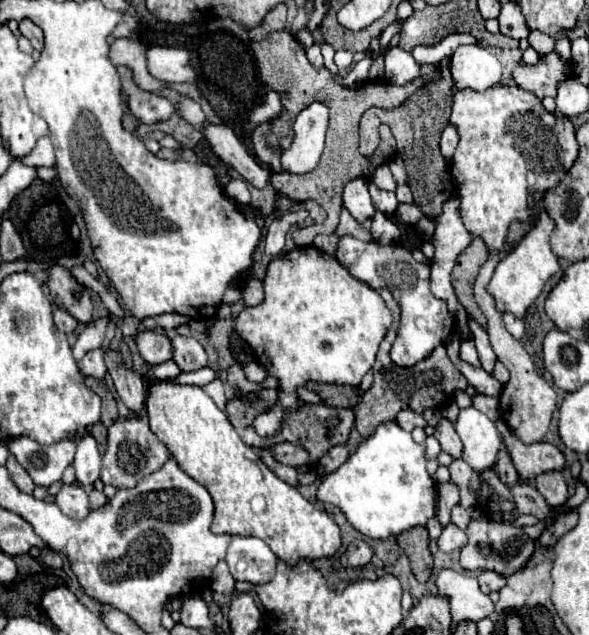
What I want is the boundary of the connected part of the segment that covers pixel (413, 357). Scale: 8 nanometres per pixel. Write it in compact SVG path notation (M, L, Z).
M341 237L337 247L337 261L359 281L369 287L387 287L393 299L401 307L401 319L397 337L391 345L391 359L397 365L415 365L423 357L429 357L437 345L443 345L453 329L455 317L447 309L445 301L437 299L429 289L429 263L419 263L411 257L411 253L399 245L379 245L379 243L363 243L355 237Z

